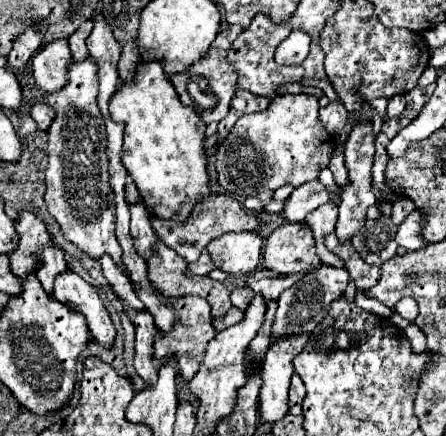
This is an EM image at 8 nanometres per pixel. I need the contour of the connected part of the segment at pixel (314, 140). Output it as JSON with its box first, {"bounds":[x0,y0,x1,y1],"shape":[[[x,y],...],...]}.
{"bounds":[216,94,332,198],"shape":[[[312,94],[276,96],[262,112],[244,114],[216,152],[220,186],[234,196],[248,198],[284,184],[300,186],[316,180],[318,170],[328,166],[332,138],[318,120],[318,98]]]}

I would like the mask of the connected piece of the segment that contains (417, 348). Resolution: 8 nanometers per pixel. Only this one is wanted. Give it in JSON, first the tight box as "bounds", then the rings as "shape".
{"bounds":[404,324,426,352],"shape":[[[410,324],[410,326],[404,330],[404,334],[408,336],[414,352],[424,352],[424,350],[426,350],[426,336],[424,336],[424,332],[420,332],[420,328],[418,328],[416,324]]]}

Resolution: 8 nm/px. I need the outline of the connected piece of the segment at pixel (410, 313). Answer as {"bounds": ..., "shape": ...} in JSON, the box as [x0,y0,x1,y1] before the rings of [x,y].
{"bounds":[394,298,418,321],"shape":[[[402,298],[402,300],[394,306],[394,312],[398,312],[404,319],[414,321],[416,316],[418,316],[418,304],[416,304],[416,300],[412,300],[412,298]]]}

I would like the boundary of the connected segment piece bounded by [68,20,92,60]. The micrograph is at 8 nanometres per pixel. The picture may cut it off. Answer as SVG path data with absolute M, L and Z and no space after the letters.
M86 20L86 22L80 24L80 28L68 38L68 44L70 44L72 56L74 56L76 60L84 60L84 58L88 56L88 50L86 50L84 40L86 40L86 36L88 36L90 30L92 30L92 20Z

